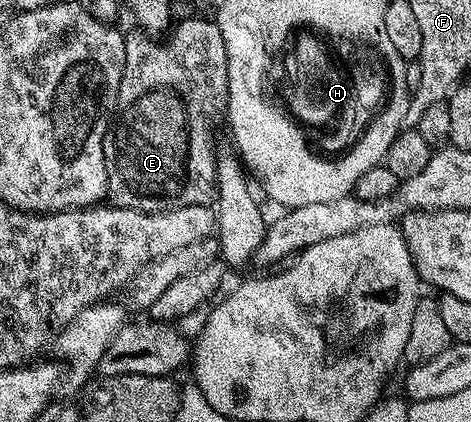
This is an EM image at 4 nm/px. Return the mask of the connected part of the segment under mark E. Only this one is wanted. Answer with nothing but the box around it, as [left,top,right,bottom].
[104,16,228,212]

